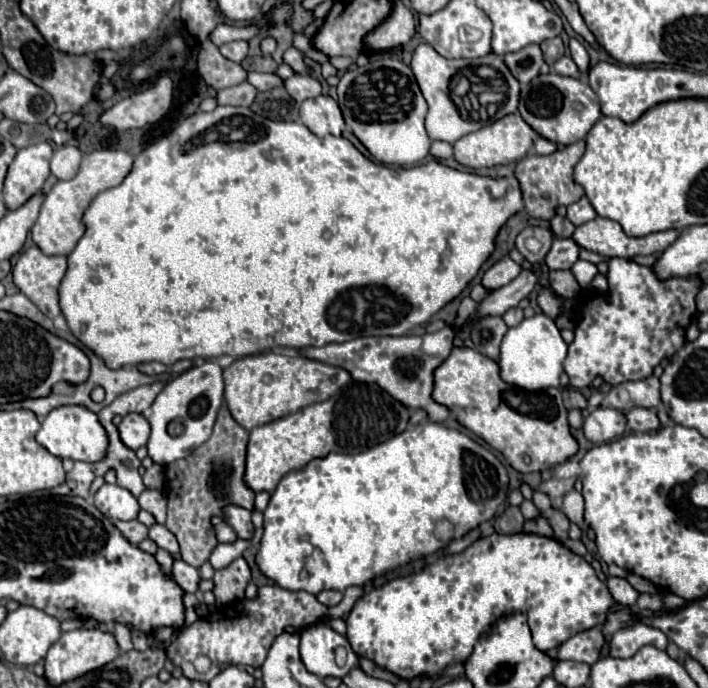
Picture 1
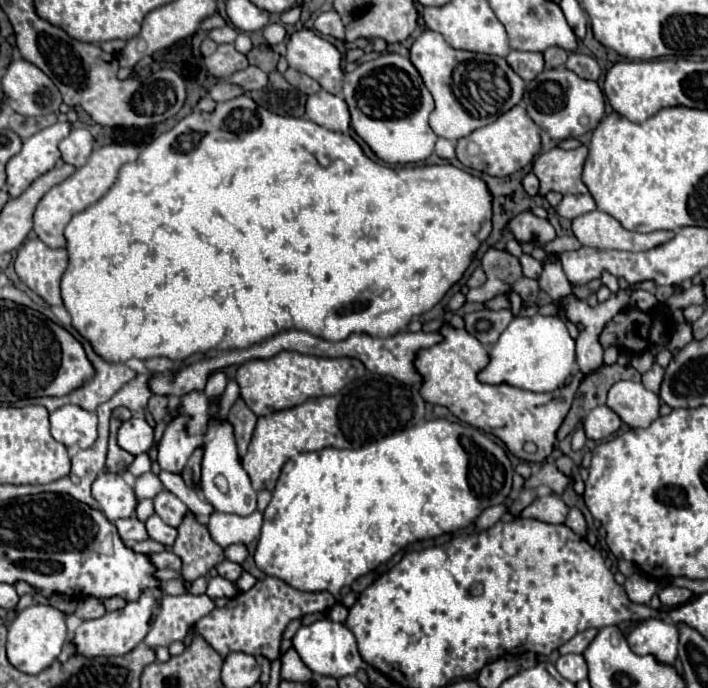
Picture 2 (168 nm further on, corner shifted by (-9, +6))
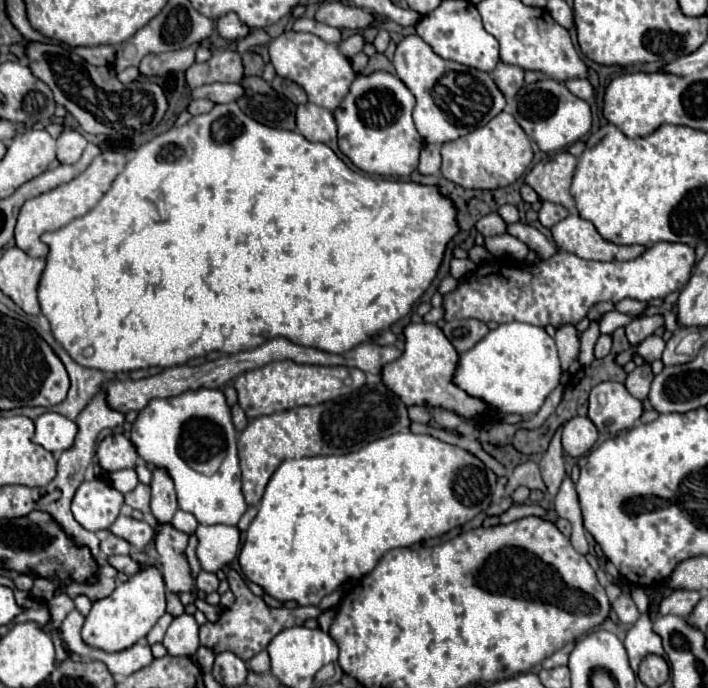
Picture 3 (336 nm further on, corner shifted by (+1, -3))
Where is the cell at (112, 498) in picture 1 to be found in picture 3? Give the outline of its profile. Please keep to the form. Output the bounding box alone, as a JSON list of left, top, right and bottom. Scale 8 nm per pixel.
[71,479,123,531]

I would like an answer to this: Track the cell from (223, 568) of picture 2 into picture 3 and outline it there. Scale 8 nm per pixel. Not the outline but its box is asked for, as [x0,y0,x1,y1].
[195,571,219,595]

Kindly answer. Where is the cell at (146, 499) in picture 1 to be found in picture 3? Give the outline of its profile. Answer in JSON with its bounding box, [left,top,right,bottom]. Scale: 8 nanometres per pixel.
[157,525,195,593]

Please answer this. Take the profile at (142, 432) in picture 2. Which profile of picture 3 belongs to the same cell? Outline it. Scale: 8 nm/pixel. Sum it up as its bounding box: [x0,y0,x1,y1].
[97,433,137,473]

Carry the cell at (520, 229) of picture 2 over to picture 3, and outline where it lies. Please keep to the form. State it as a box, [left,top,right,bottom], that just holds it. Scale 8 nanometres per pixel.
[475,213,507,237]

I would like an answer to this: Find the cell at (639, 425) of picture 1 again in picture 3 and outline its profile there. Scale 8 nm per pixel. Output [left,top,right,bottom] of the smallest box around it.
[587,381,643,433]

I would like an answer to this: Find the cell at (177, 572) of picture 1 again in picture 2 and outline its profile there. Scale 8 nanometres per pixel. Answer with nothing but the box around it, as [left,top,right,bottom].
[151,550,183,572]

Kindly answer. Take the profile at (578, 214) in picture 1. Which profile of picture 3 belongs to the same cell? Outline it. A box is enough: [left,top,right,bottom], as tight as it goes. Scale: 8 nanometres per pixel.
[539,201,569,227]

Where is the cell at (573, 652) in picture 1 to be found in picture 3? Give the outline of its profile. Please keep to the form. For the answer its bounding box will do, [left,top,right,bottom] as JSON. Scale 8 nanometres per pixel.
[541,643,575,669]

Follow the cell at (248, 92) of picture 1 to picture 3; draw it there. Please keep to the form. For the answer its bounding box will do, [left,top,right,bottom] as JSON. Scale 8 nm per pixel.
[187,99,213,115]

